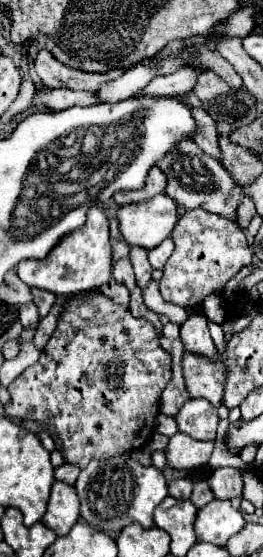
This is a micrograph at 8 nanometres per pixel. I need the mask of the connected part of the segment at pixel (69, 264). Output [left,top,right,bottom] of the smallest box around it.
[18,205,112,295]

